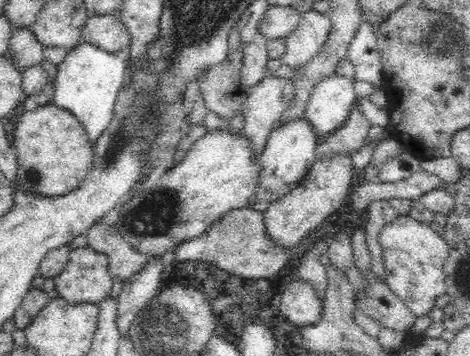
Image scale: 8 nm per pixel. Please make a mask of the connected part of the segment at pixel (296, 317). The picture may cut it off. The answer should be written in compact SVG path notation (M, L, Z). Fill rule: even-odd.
M292 280L281 297L280 311L294 325L309 326L322 319L324 300L307 281Z

